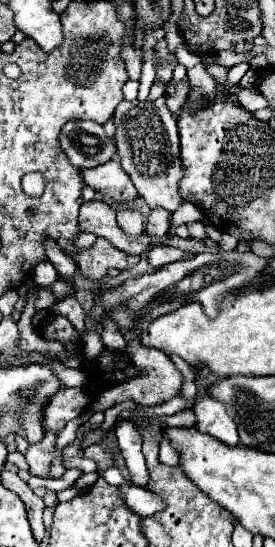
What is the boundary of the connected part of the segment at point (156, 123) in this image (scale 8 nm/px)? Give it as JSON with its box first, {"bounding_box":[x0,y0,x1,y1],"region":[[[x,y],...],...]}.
{"bounding_box":[113,96,187,212],"region":[[[161,96],[153,102],[125,100],[117,106],[113,122],[117,126],[115,140],[121,166],[131,176],[137,192],[143,196],[149,208],[165,208],[167,212],[175,212],[183,202],[187,202],[179,192],[179,182],[185,172],[181,168],[177,122],[165,106],[165,98]]]}

